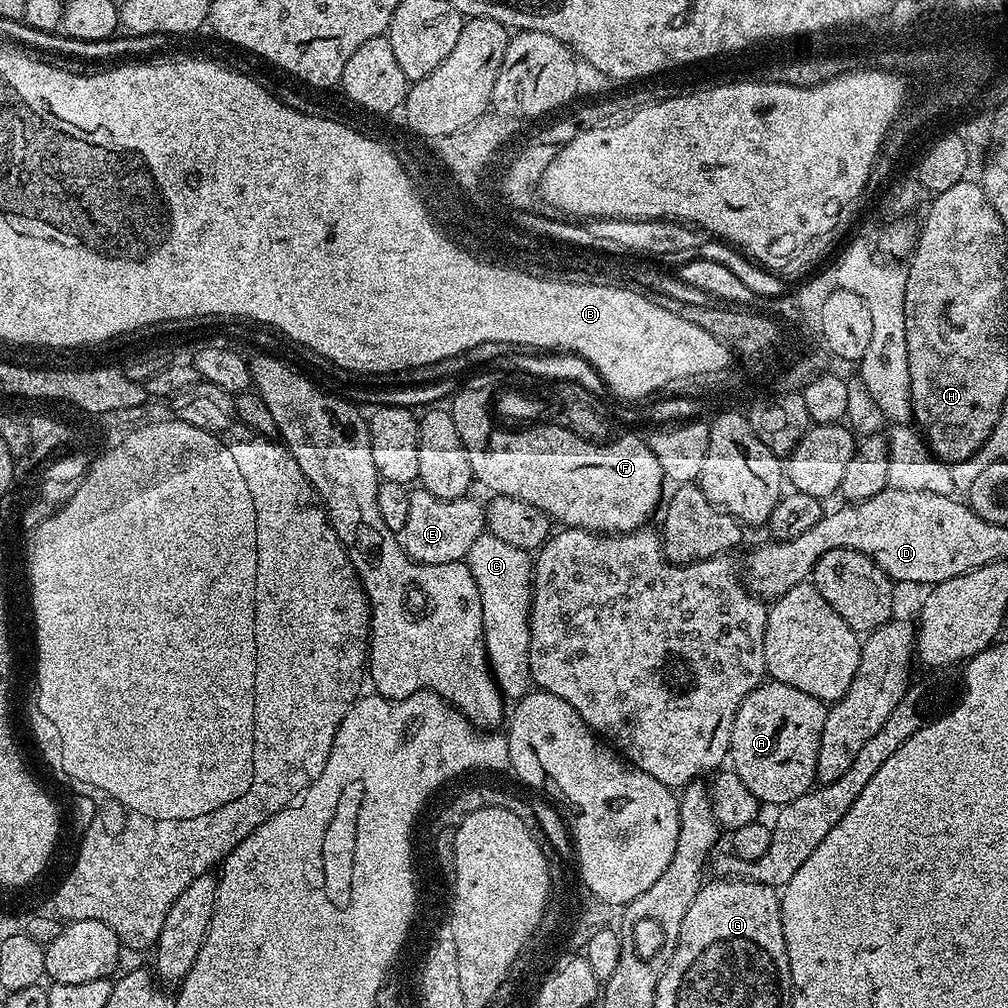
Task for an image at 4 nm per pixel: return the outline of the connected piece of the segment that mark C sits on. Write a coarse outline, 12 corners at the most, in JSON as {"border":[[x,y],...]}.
{"border":[[485,534],[466,563],[482,598],[492,677],[509,701],[533,687],[533,557]]}

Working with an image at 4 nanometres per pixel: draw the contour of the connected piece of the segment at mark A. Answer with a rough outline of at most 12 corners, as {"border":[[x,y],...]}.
{"border":[[761,683],[738,706],[730,768],[761,805],[817,783],[825,701]]}

